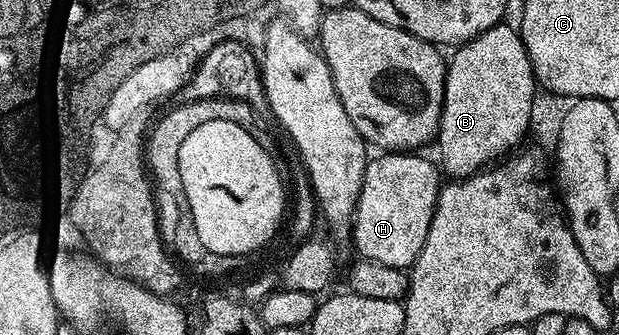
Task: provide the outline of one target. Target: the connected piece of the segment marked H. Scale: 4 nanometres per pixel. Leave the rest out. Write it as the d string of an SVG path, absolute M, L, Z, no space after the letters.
M381 153L378 159L370 158L365 165L365 172L363 173L363 185L361 192L357 198L357 209L353 216L351 224L351 243L357 246L356 254L363 259L370 259L371 261L379 261L383 265L391 265L392 267L400 267L402 269L412 268L413 263L419 257L419 249L423 249L423 241L427 241L427 229L431 229L431 217L437 208L437 198L443 186L443 175L439 170L438 164L433 163L429 159L424 159L421 153Z

